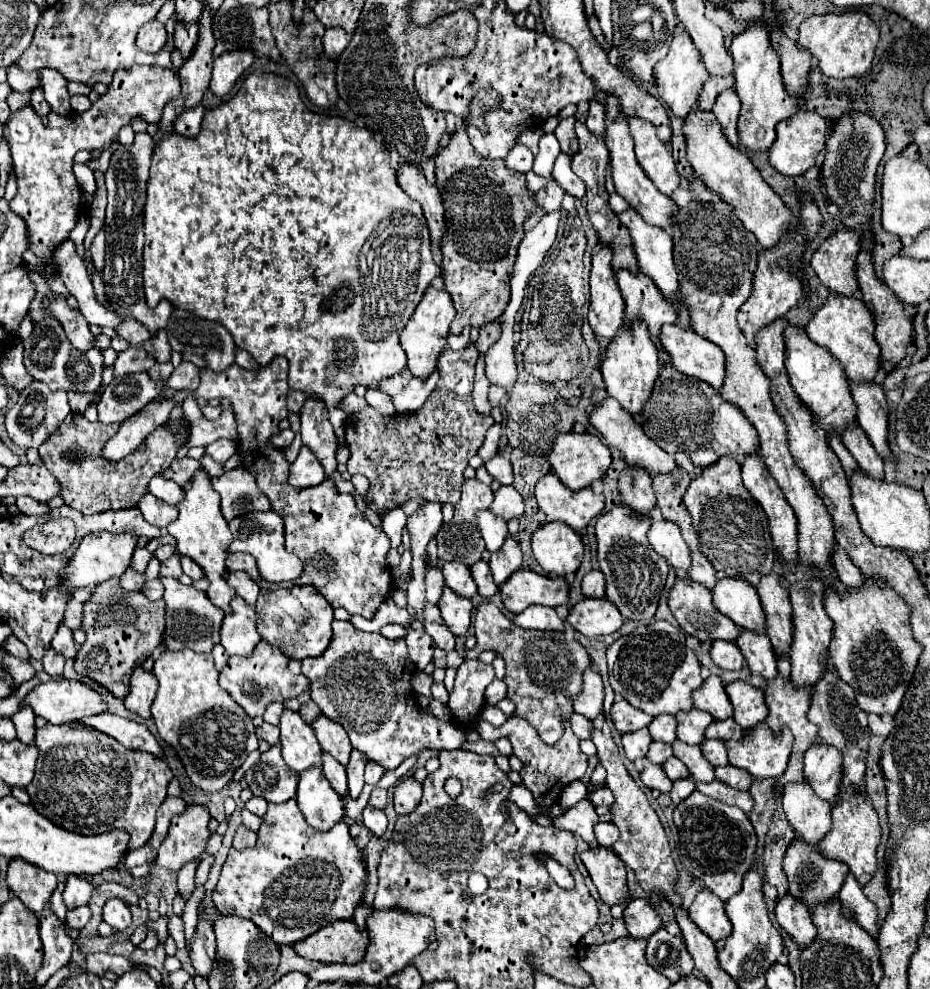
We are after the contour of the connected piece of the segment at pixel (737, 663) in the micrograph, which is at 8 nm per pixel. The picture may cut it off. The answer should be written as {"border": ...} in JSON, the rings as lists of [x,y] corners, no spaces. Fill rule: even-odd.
{"border":[[[716,639],[712,643],[710,657],[722,669],[740,669],[742,661],[744,661],[738,645],[732,641],[722,641],[722,639]]]}

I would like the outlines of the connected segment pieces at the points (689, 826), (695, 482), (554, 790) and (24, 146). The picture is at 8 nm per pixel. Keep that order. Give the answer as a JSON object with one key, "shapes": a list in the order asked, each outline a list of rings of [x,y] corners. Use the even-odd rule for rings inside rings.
{"shapes":[[[[694,791],[690,799],[684,799],[676,807],[674,823],[680,833],[678,853],[682,865],[694,877],[702,879],[704,885],[722,901],[734,897],[742,887],[744,871],[748,871],[748,867],[752,867],[754,863],[756,833],[750,825],[748,815],[742,813],[738,807],[726,805]]],[[[722,455],[716,463],[702,467],[702,473],[692,479],[682,495],[686,509],[692,515],[692,525],[698,533],[700,551],[716,569],[716,577],[742,577],[758,585],[762,575],[774,571],[774,543],[768,529],[768,519],[758,501],[742,483],[740,463],[734,455]]],[[[512,715],[502,727],[494,729],[488,721],[482,721],[478,723],[476,731],[480,733],[482,739],[498,739],[498,737],[508,737],[512,747],[514,747],[514,755],[524,763],[524,769],[522,769],[522,779],[524,779],[524,785],[532,791],[536,803],[542,807],[542,809],[548,809],[550,805],[554,805],[558,801],[558,795],[562,793],[562,787],[566,787],[568,783],[580,779],[584,773],[586,773],[586,767],[588,767],[588,757],[580,751],[578,747],[578,737],[572,733],[570,729],[570,723],[564,721],[562,723],[564,727],[564,735],[560,737],[558,743],[554,745],[548,745],[540,739],[538,731],[524,719],[524,717],[518,717],[518,715]]],[[[134,65],[132,71],[116,71],[106,95],[98,97],[88,111],[76,113],[76,119],[72,119],[72,115],[52,117],[50,125],[43,125],[41,117],[30,104],[10,113],[10,119],[4,125],[4,137],[14,159],[14,173],[18,177],[18,193],[10,201],[10,209],[26,219],[30,251],[34,251],[42,259],[48,259],[50,251],[58,243],[68,239],[70,231],[76,225],[82,205],[80,189],[76,189],[78,183],[72,173],[74,153],[94,147],[108,149],[112,139],[118,137],[120,127],[136,115],[144,119],[154,119],[158,123],[168,99],[174,99],[174,95],[178,95],[178,83],[178,75],[170,69]],[[34,143],[38,147],[34,147]]]]}

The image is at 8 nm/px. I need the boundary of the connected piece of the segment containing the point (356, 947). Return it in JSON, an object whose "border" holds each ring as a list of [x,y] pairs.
{"border":[[[338,921],[322,927],[310,939],[296,943],[294,949],[310,959],[332,963],[360,963],[370,945],[368,929],[356,927],[354,921]]]}

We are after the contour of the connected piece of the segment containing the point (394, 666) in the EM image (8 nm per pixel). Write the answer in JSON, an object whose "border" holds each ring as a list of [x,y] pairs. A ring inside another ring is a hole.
{"border":[[[350,621],[332,623],[334,637],[330,647],[318,655],[302,661],[302,675],[310,681],[310,697],[320,707],[322,715],[340,723],[350,735],[352,747],[364,751],[368,759],[380,763],[384,769],[396,769],[404,759],[422,751],[456,751],[466,741],[466,735],[460,727],[454,727],[450,721],[436,719],[434,715],[420,715],[416,709],[412,677],[416,675],[416,665],[408,655],[404,639],[386,639],[380,633],[366,633],[356,629]]]}

